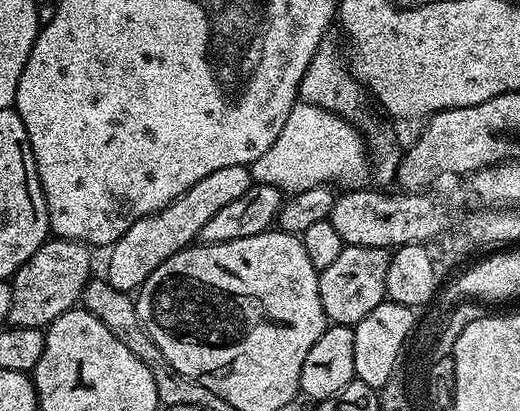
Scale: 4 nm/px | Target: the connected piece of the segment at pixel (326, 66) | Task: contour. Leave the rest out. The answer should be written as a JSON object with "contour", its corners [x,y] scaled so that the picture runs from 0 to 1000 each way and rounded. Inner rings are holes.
{"contour":[[[637,97],[615,105],[596,146],[596,165],[588,165],[588,185],[581,185],[573,229],[583,246],[604,253],[612,263],[627,263],[642,273],[654,287],[675,297],[704,338],[704,353],[712,377],[712,433],[725,455],[746,457],[760,445],[765,399],[773,372],[769,336],[754,307],[737,307],[727,290],[715,280],[715,268],[700,258],[704,221],[683,178],[662,163],[663,134],[644,112]]]}

